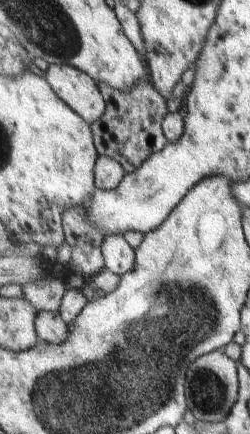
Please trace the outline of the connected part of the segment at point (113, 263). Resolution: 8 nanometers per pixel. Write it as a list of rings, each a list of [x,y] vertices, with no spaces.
[[[107,235],[102,244],[106,268],[123,276],[136,265],[136,249],[123,238],[123,235]]]

